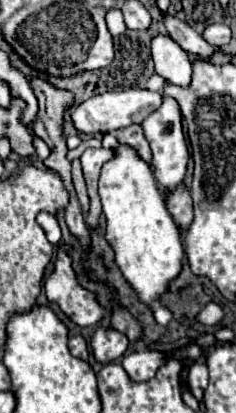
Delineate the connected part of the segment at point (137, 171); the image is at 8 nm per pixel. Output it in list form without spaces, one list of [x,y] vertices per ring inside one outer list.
[[[114,133],[104,135],[102,147],[114,151],[114,157],[102,165],[98,181],[98,195],[108,221],[106,239],[114,247],[116,263],[132,289],[138,293],[140,301],[154,309],[154,319],[158,325],[166,325],[172,321],[172,313],[158,303],[158,297],[162,291],[166,291],[168,283],[180,273],[182,267],[184,249],[178,225],[168,215],[164,195],[156,185],[150,165],[142,161],[142,157],[138,157],[130,145],[122,145]]]

